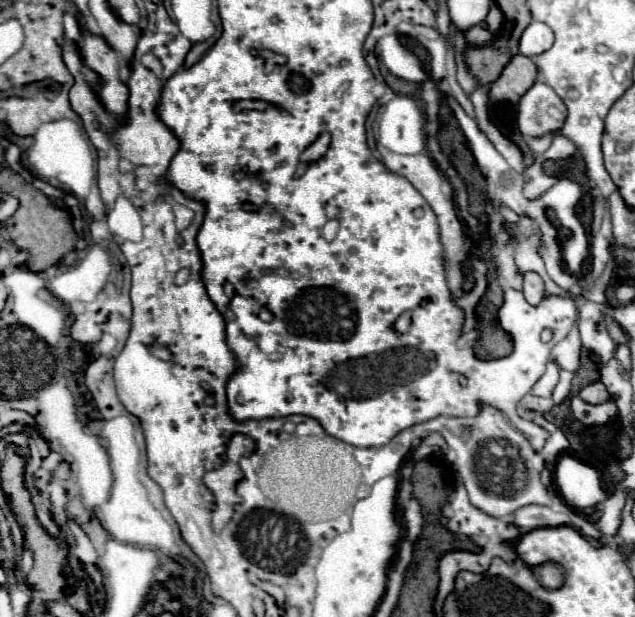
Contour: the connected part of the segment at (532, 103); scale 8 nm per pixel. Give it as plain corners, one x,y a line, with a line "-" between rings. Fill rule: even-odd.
535,82
519,102
517,126
525,136
557,132
565,122
565,104
545,82

